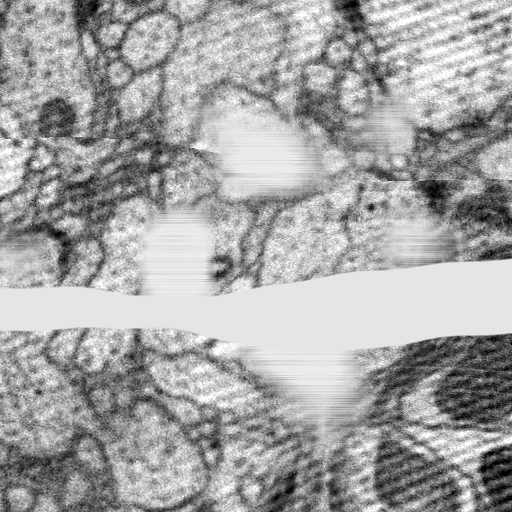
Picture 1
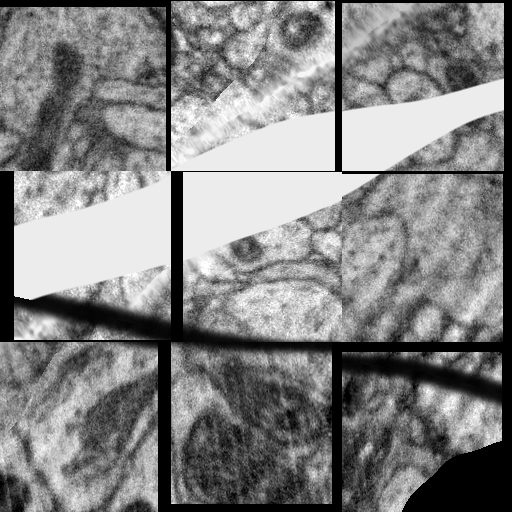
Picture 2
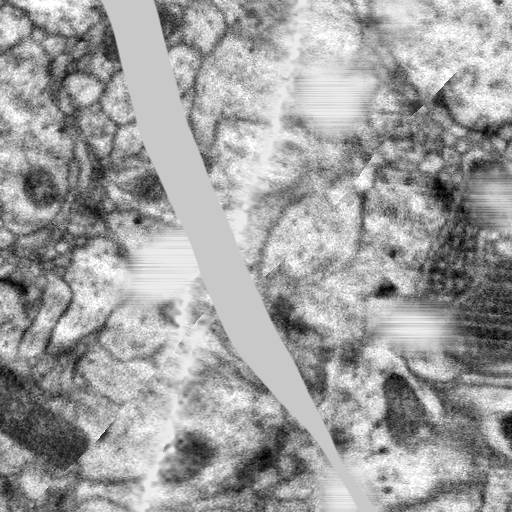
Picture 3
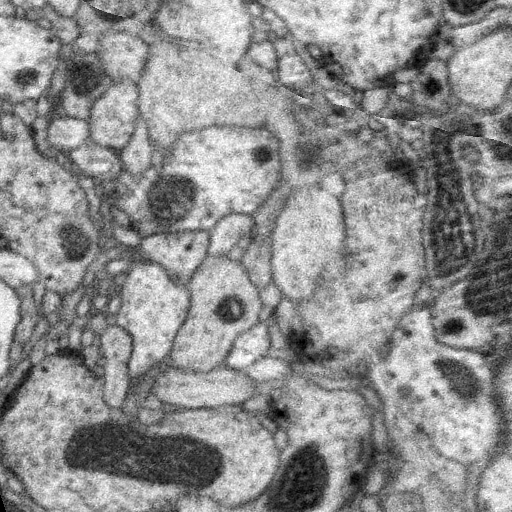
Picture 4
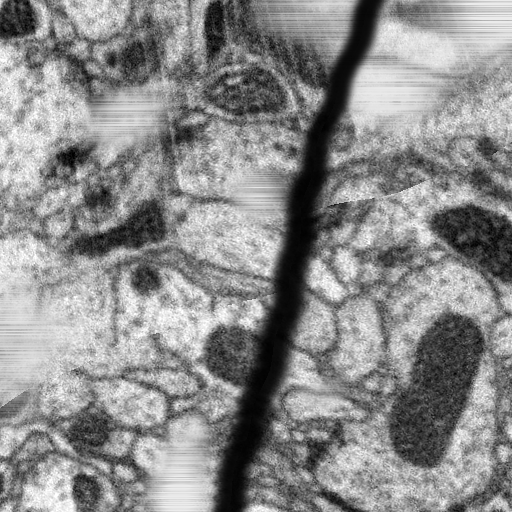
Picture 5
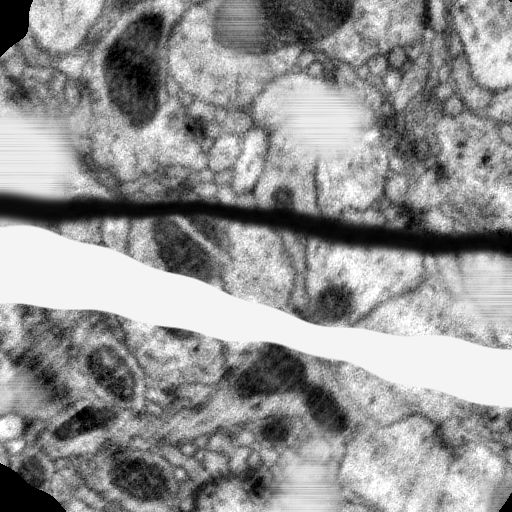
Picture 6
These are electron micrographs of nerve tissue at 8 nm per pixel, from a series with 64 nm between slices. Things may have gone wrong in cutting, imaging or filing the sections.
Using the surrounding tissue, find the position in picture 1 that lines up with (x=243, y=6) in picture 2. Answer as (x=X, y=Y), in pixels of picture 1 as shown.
(x=28, y=150)

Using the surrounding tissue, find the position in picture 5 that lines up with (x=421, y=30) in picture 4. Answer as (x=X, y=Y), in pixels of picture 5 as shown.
(x=52, y=67)

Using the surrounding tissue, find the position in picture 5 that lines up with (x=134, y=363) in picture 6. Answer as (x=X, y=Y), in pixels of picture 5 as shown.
(x=244, y=118)

